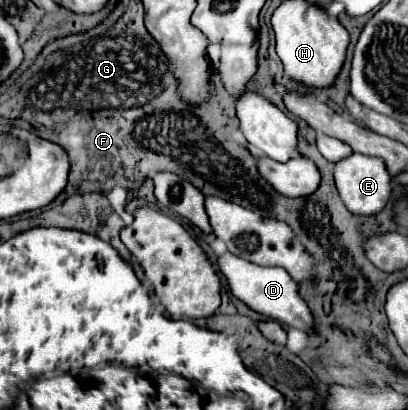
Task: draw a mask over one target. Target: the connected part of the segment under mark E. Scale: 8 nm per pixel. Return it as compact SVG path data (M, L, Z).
M351 154L349 158L335 164L335 184L345 208L355 216L377 216L391 198L391 178L383 160Z

